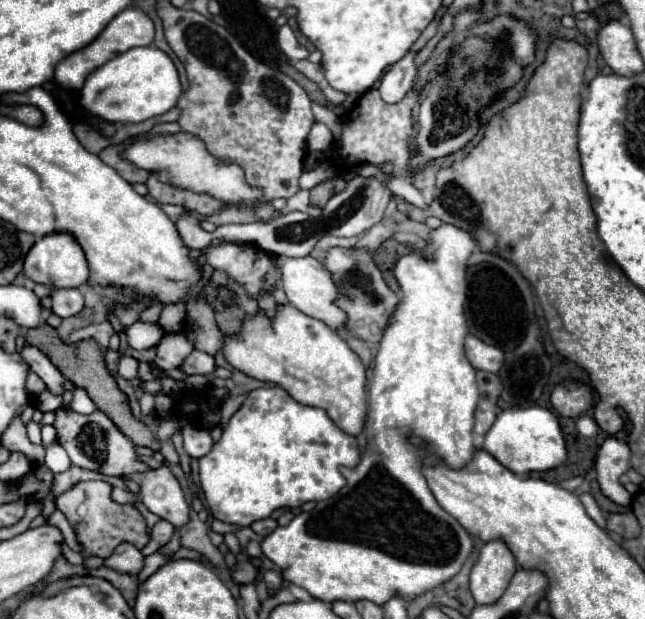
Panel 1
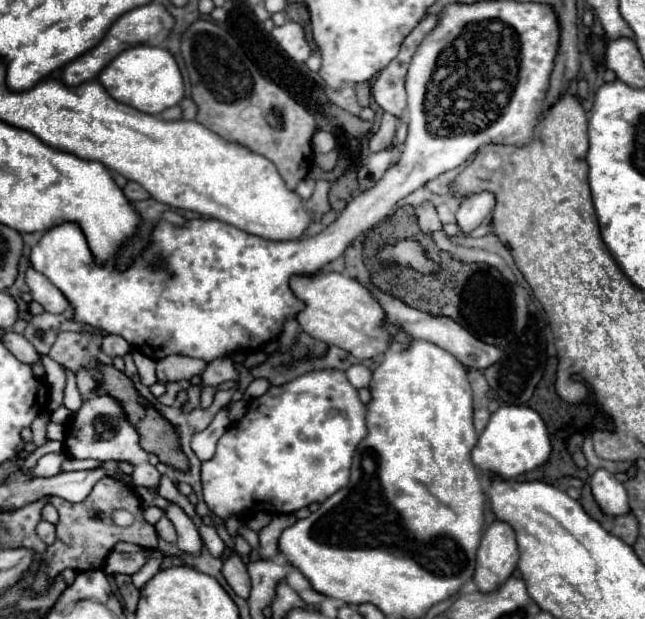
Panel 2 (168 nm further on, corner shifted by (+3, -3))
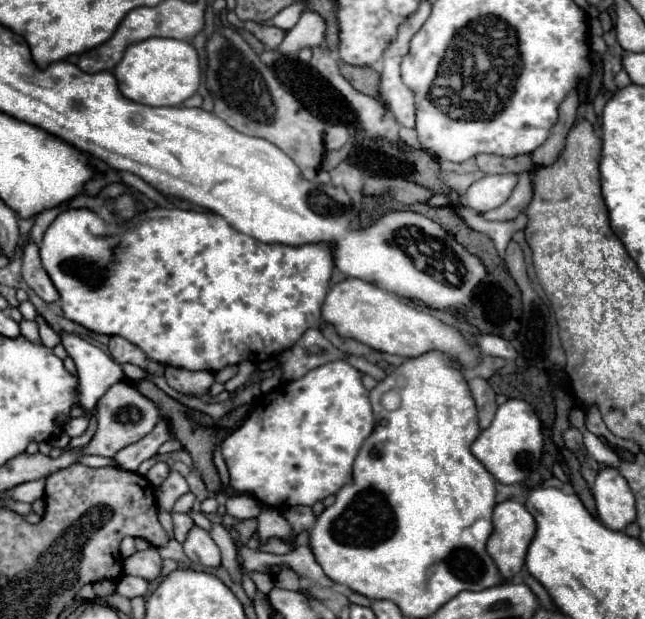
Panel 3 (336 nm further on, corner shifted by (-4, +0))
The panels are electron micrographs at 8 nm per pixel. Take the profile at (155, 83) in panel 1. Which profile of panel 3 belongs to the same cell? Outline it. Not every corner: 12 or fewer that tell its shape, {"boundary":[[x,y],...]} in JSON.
{"boundary":[[152,37],[114,75],[142,105],[180,105],[200,85],[188,41]]}

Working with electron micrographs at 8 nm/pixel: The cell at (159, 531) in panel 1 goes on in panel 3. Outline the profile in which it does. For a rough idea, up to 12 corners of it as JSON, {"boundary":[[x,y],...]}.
{"boundary":[[172,513],[174,535],[184,543],[188,531],[194,527],[186,513]]}

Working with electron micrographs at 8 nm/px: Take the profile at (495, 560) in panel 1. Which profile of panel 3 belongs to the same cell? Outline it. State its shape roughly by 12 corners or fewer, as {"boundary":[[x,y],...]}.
{"boundary":[[516,499],[496,505],[486,549],[504,579],[522,569],[536,521]]}

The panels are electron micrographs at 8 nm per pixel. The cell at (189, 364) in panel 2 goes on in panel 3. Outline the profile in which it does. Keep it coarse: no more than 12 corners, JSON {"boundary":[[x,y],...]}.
{"boundary":[[166,367],[172,389],[206,395],[214,383],[210,371]]}

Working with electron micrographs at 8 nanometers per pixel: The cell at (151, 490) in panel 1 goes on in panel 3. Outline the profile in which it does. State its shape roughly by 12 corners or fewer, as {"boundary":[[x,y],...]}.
{"boundary":[[194,527],[184,543],[190,561],[220,567],[210,533]]}

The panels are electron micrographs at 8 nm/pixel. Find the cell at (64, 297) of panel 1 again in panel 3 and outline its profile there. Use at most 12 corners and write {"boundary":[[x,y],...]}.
{"boundary":[[38,245],[22,247],[22,277],[46,303],[58,291],[44,271]]}

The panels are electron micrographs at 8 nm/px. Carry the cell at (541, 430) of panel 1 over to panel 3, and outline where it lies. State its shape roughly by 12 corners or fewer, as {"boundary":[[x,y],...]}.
{"boundary":[[508,399],[472,453],[500,483],[538,467],[542,431],[526,401]]}

